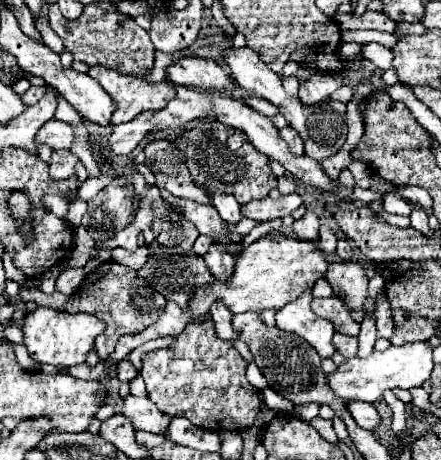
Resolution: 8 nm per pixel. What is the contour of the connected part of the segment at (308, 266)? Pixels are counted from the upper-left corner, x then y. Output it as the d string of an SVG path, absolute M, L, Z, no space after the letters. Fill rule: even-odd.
M266 235L254 241L248 247L242 247L240 255L234 257L234 271L230 279L222 281L216 279L212 285L198 287L192 299L188 301L188 307L182 311L176 303L168 301L164 305L164 311L160 313L158 321L148 325L144 331L134 333L134 335L122 335L116 343L114 353L106 359L112 365L118 365L122 359L128 357L130 351L134 351L138 345L158 339L158 337L176 337L182 333L182 329L194 321L194 319L206 319L210 313L210 305L214 301L222 301L234 315L236 313L246 313L246 311L264 311L264 309L282 309L286 303L292 303L302 295L306 289L310 289L316 279L324 277L328 269L328 263L322 255L322 251L316 249L312 241L302 241L302 243L282 243L282 235Z

